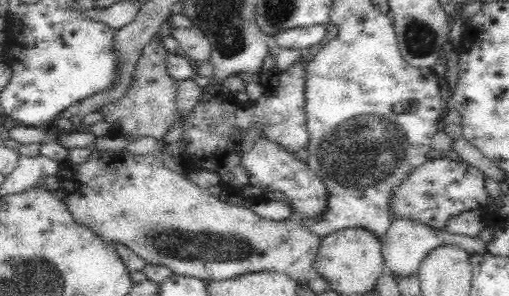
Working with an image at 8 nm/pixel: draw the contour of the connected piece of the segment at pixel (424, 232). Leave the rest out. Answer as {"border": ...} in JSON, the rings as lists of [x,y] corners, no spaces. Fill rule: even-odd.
{"border":[[[399,215],[399,217],[391,219],[389,229],[385,233],[385,239],[382,240],[382,254],[385,258],[386,268],[392,271],[394,277],[415,275],[417,267],[419,267],[421,260],[425,259],[425,255],[429,255],[429,251],[433,251],[441,243],[454,243],[461,249],[468,251],[469,255],[479,254],[484,250],[484,242],[479,236],[452,234],[436,227],[429,227],[422,221]]]}

